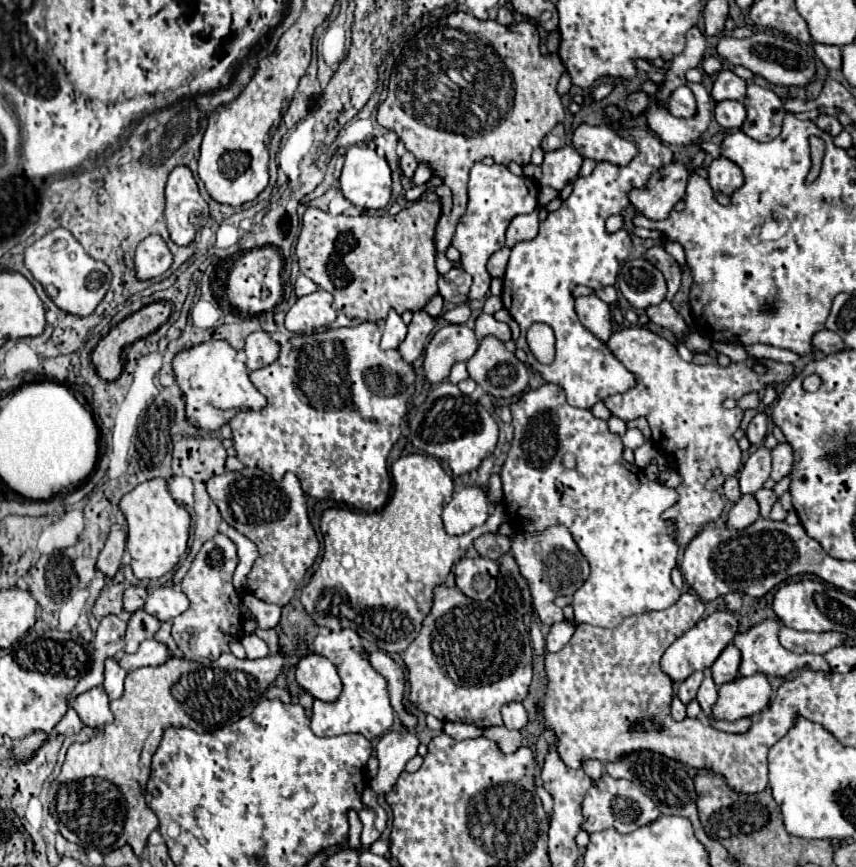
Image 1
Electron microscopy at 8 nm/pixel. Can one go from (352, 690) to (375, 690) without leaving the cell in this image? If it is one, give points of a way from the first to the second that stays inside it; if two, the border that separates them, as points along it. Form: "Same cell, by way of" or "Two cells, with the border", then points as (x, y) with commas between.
Same cell, by way of (354, 678), (375, 689)

